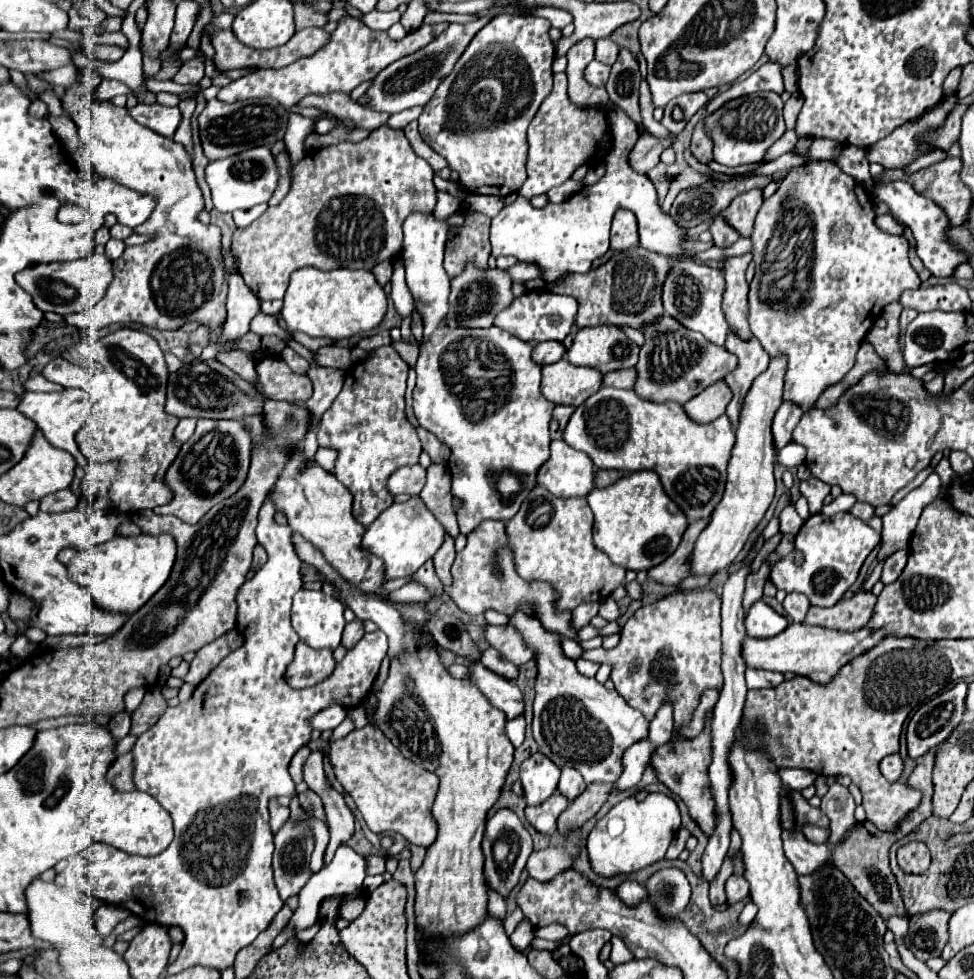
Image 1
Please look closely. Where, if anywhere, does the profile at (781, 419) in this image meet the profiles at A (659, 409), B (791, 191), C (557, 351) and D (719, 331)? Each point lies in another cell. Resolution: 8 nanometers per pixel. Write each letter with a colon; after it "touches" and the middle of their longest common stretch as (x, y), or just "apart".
A: apart
B: touches (793, 405)
C: apart
D: apart

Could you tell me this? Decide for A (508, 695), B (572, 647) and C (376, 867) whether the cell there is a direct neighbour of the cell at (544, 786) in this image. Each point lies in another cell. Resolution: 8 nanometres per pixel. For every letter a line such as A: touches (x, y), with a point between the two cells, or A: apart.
A: apart
B: apart
C: apart

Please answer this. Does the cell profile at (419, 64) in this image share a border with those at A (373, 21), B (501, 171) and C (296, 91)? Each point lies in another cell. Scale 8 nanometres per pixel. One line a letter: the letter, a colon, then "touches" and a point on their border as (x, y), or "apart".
A: apart
B: touches (457, 61)
C: touches (411, 53)

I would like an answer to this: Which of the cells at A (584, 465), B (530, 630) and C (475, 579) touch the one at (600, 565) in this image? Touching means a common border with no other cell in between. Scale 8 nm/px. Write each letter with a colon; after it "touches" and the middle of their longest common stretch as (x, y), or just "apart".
A: touches (559, 496)
B: apart
C: touches (531, 580)

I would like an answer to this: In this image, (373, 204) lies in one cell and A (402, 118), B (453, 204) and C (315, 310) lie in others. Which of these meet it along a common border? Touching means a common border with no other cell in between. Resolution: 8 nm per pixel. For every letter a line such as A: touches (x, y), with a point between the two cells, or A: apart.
A: touches (393, 128)
B: touches (436, 199)
C: touches (321, 269)

